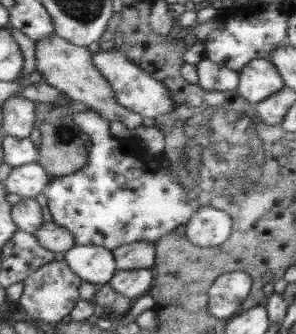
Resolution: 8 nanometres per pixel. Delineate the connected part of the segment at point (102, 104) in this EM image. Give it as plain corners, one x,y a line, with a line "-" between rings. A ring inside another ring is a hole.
57,34
42,38
36,42
36,70
43,73
45,83
51,85
63,95
68,96
68,98
82,102
95,114
101,115
110,122
117,122
118,120
131,130
143,126
144,117
117,102
111,85
94,67
92,54
89,52
88,47
71,44

